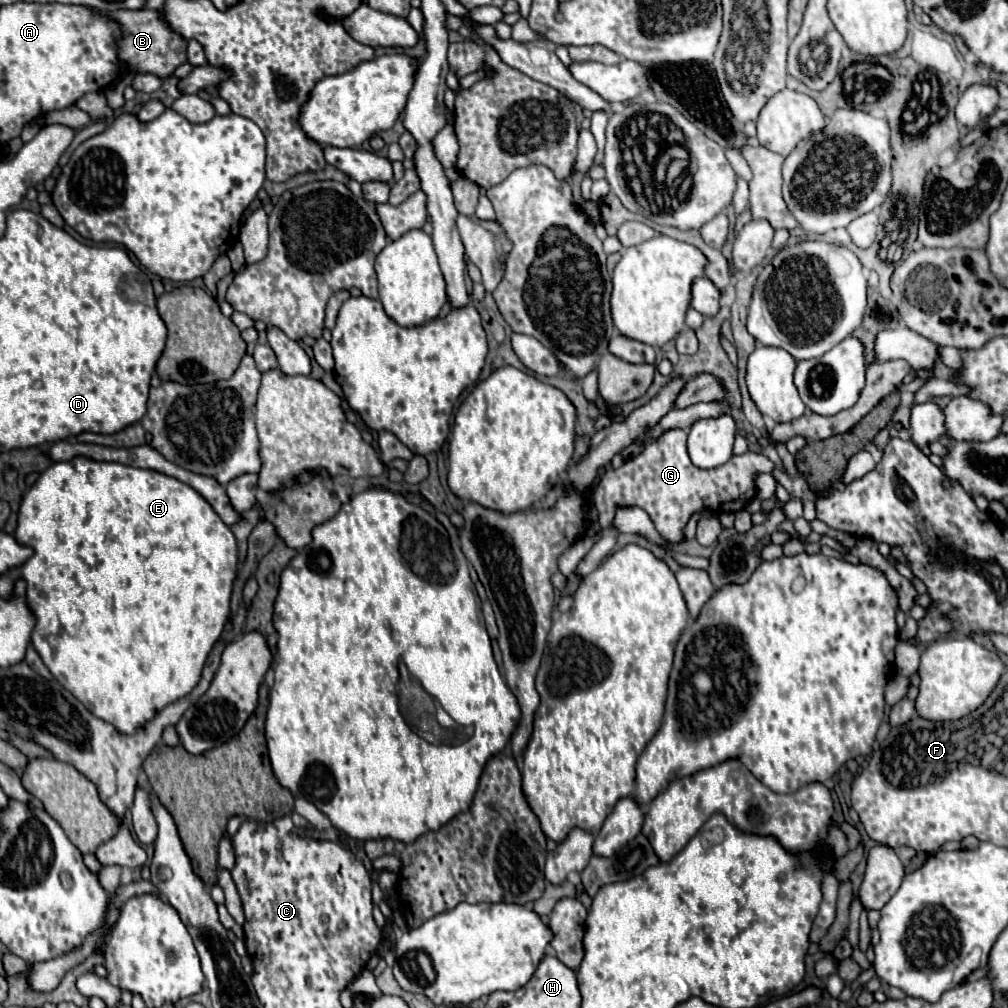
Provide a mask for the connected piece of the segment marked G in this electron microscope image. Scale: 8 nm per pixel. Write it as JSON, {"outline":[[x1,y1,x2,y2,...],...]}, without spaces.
{"outline":[[670,429,658,439,644,437,642,451,624,461,618,469,608,469,594,491,594,505,600,515,600,523,614,517,616,507,636,505,642,507,654,521,658,533,668,541,682,541,682,529,688,517,698,509,708,509,712,513,736,513,742,511,756,495,756,477,760,473,770,473,774,461,756,451,744,455,732,455,728,463,716,469,698,469,692,465,686,451,686,431]]}

